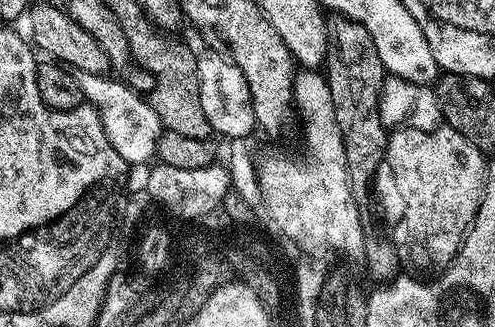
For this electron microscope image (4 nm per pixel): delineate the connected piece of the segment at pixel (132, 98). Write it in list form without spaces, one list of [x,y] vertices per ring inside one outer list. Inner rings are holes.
[[[76,71],[75,76],[77,85],[81,85],[84,100],[94,107],[96,113],[103,119],[103,128],[109,137],[109,145],[113,145],[113,149],[121,153],[121,157],[128,165],[147,162],[150,164],[156,158],[155,150],[159,144],[159,137],[165,130],[163,122],[157,117],[150,102],[140,92],[128,87],[122,79],[112,77],[110,74],[94,75]]]

